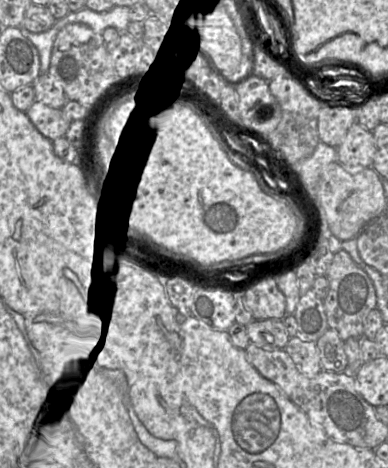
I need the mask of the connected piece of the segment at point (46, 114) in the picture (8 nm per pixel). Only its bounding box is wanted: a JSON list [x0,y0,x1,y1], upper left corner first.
[25,102,72,140]

